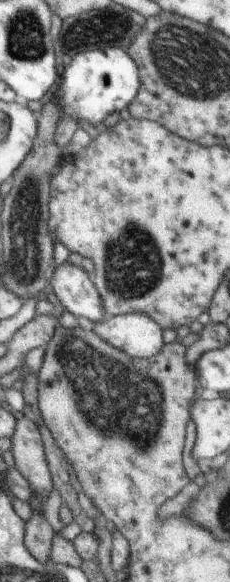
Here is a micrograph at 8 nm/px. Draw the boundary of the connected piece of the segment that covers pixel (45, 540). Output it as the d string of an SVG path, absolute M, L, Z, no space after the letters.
M33 515L29 521L24 522L24 545L36 561L48 563L52 544L53 532L49 524L41 517Z

